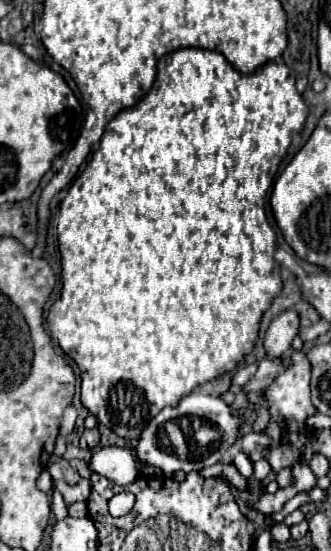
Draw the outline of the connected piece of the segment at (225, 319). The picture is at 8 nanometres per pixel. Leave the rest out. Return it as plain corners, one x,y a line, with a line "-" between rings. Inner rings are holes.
178,48
170,54
164,54
158,62
158,74
156,74
156,80
154,80
154,86
130,108
124,108
120,110
106,126
104,134
102,134
102,140
100,140
100,146
94,150
92,158
88,160
86,168
74,178
74,182
70,184
68,188
68,194
66,198
60,202
58,215
56,217
56,231
57,231
57,245
58,245
58,260
60,266
62,266
62,292
60,296
56,298
56,302
50,306
48,315
46,318
47,329
51,338
78,364
80,372
82,372
82,404
98,418
100,424
108,426
110,430
114,430
118,436
122,438
128,438
128,440
136,440
140,438
140,430
144,430
144,422
148,422
148,418
154,418
164,406
174,406
176,402
180,402
180,398
184,398
188,392
192,392
196,386
204,384
204,382
210,382
226,372
232,372
238,362
252,350
256,338
258,338
258,324
260,324
260,318
262,318
262,312
270,306
270,302
274,300
274,296
280,292
282,288
282,280
280,280
280,268
278,264
274,262
274,250
276,250
276,234
274,230
270,228
268,220
266,220
266,214
264,214
264,202
266,202
266,192
268,188
272,186
274,182
274,176
278,172
278,166
292,142
292,132
300,132
300,128
304,126
306,122
306,116
308,116
308,106
304,104
302,96
298,94
296,86
296,76
292,76
292,70
282,62
282,60
272,60
272,62
266,62
264,66
260,66
258,70
250,72
250,74
242,74
238,72
220,52
214,52
214,50
202,50
202,48

